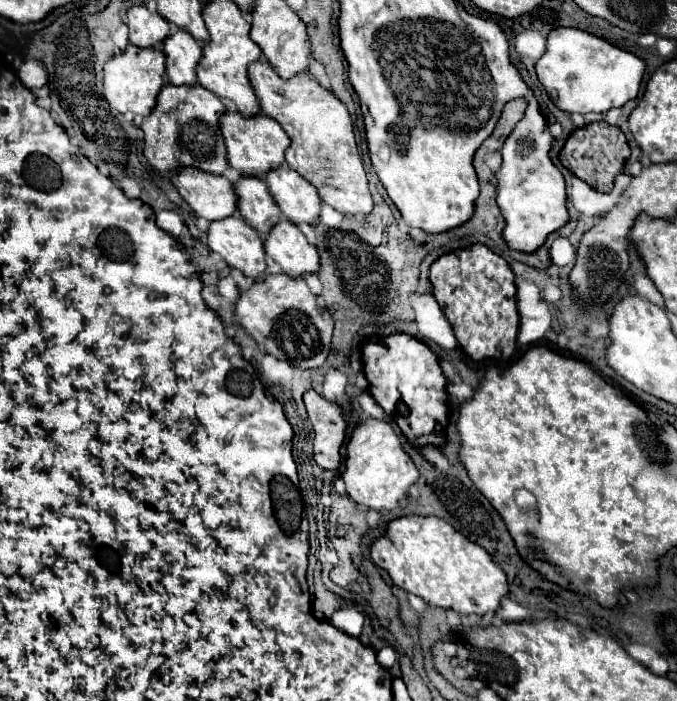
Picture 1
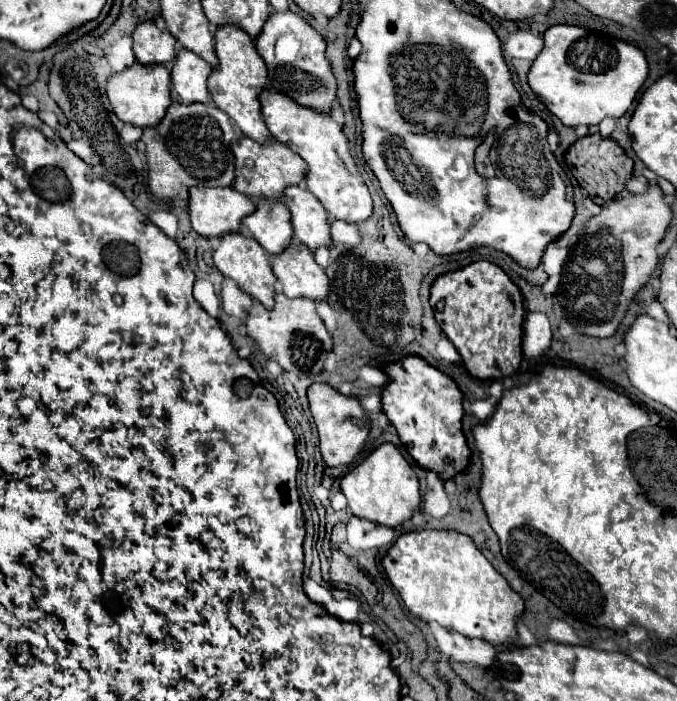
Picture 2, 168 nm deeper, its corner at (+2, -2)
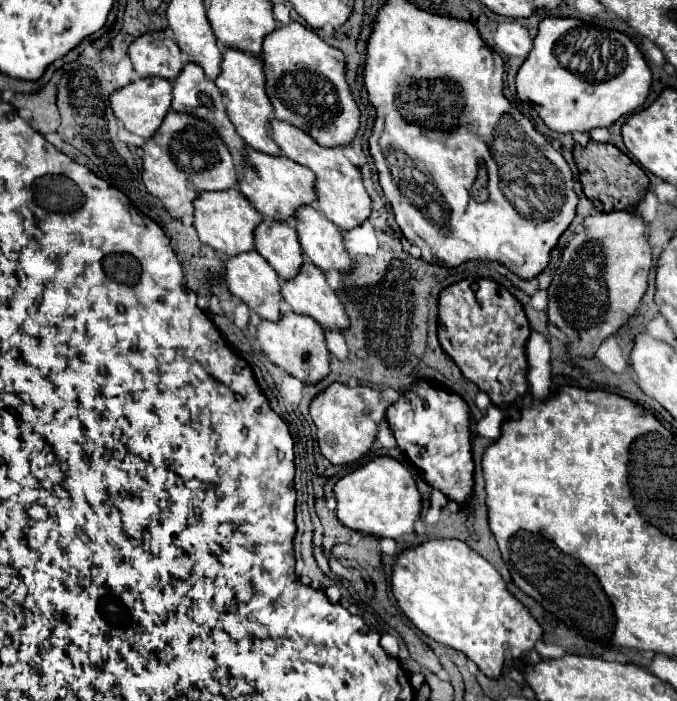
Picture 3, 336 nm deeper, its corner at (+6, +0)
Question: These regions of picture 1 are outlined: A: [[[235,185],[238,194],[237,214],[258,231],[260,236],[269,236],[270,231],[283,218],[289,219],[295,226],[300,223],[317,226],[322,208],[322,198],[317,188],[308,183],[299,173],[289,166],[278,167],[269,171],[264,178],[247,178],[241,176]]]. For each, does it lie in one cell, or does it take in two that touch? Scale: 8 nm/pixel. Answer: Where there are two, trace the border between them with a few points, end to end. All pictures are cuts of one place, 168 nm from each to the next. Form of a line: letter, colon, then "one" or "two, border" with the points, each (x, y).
A: two, border (264, 178), (267, 189), (283, 217)

